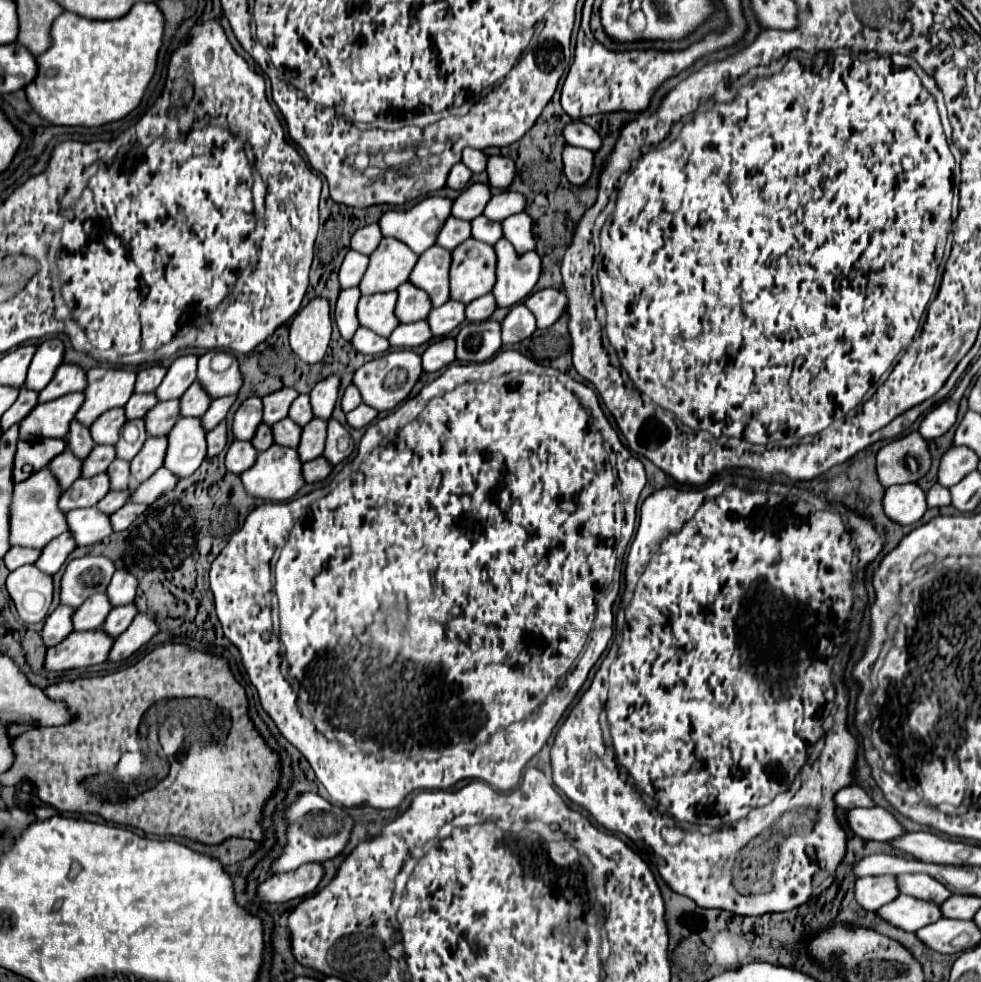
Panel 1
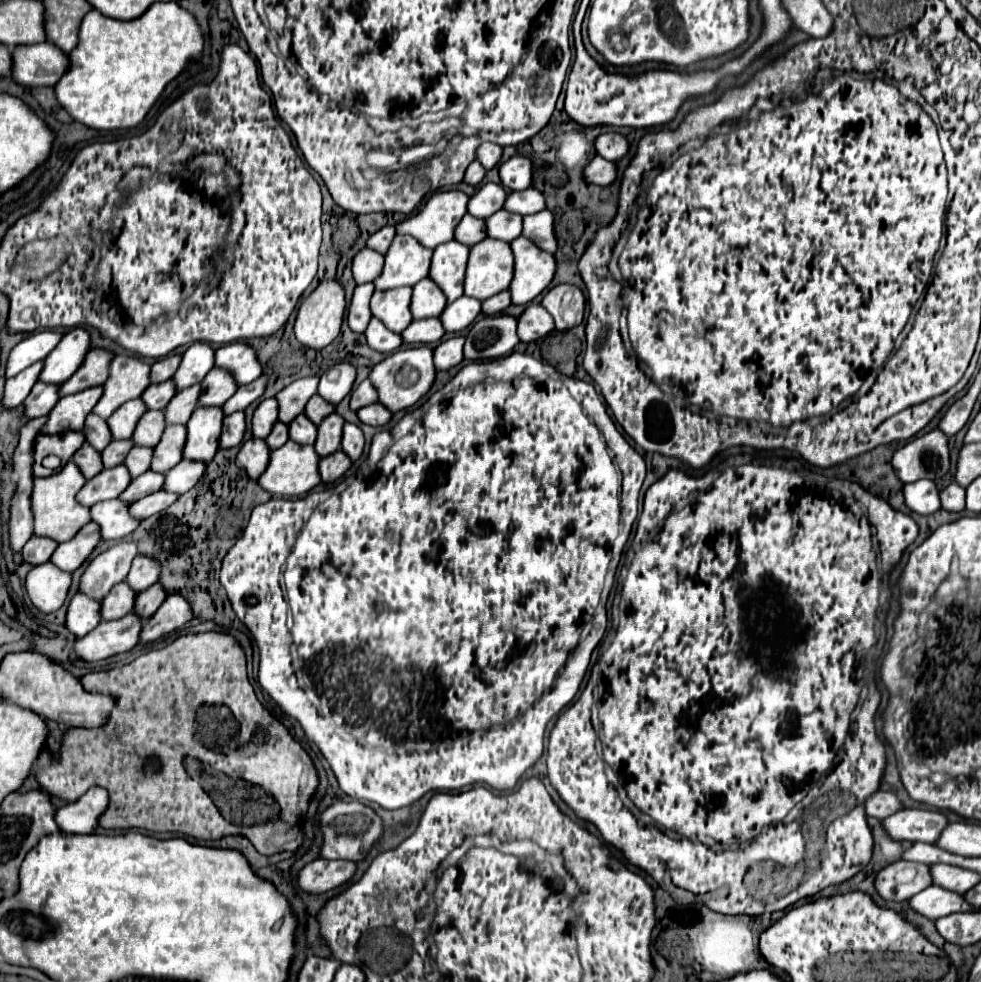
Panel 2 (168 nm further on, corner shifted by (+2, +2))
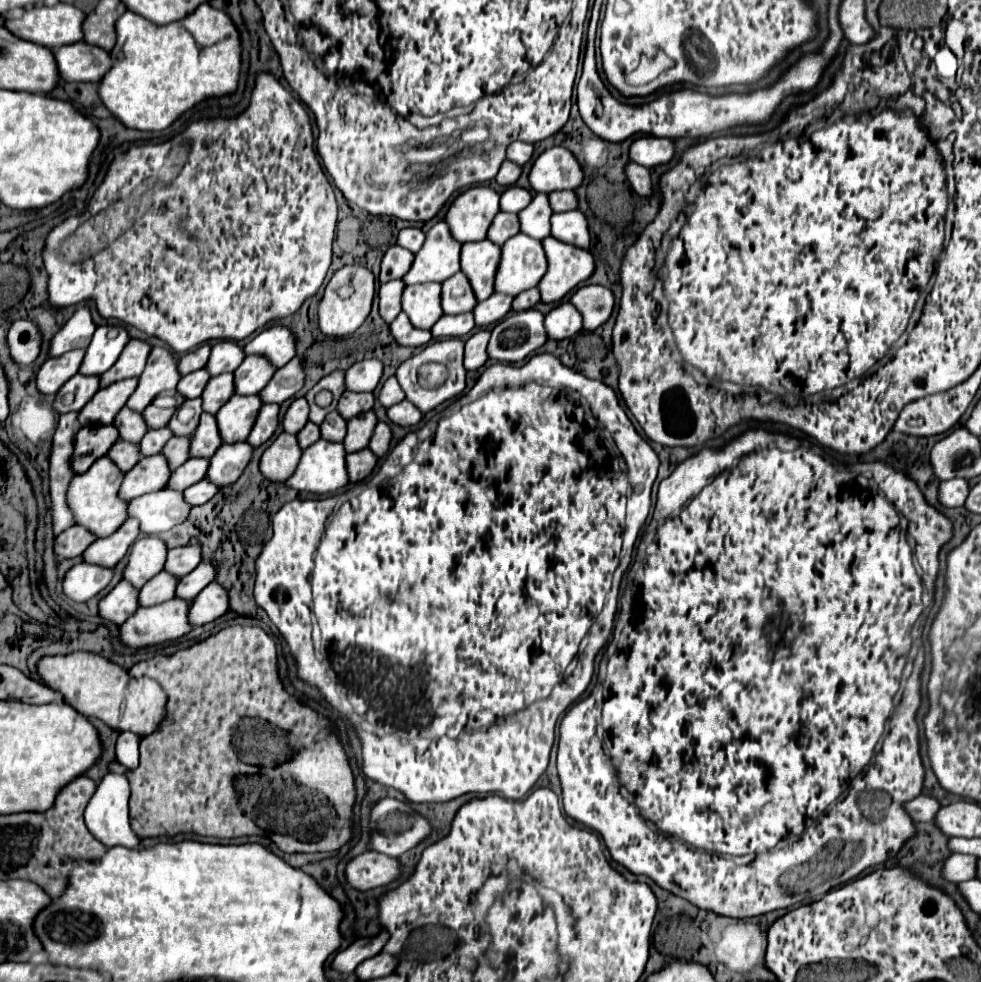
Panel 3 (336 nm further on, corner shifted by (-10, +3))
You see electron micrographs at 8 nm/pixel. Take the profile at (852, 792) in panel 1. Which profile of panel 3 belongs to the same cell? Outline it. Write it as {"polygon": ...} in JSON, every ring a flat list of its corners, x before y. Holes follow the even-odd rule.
{"polygon":[[918,796,908,802,906,808,916,822,932,822,936,818,936,812,940,810,940,802,930,796]]}

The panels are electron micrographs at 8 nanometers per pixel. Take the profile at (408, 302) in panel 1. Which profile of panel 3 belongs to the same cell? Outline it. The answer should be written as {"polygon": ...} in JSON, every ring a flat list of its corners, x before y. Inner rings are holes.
{"polygon":[[462,272,454,274,450,280,442,284,442,308,444,314,462,314,470,312,478,304,468,278]]}

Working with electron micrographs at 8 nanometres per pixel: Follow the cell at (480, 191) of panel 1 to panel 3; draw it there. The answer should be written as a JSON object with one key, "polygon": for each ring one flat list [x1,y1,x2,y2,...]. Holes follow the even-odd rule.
{"polygon":[[510,186,500,200,500,208,502,212,520,212,522,208,526,208,532,202,532,194,526,188,518,188,518,186]]}

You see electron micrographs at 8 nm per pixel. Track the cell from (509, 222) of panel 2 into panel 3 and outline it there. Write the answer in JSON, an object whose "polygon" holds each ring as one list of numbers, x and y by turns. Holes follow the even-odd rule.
{"polygon":[[536,194,530,206,526,206,518,216,524,234,536,240,544,240,544,236,550,234,550,216,552,216,548,194]]}

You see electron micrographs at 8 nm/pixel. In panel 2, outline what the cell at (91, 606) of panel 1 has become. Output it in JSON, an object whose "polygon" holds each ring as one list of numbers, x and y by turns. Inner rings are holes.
{"polygon":[[122,581,118,585,114,585,110,589,110,593,102,599,102,607,100,607,100,617,104,621,112,621,112,619,120,619,126,613,132,611,134,605,134,597,136,593]]}

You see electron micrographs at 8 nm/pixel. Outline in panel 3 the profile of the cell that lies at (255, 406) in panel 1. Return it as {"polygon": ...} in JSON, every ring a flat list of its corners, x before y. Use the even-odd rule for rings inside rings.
{"polygon":[[298,398,288,408,288,412,282,420,282,428,284,428,284,432,296,434,296,432,300,432,300,428,304,428,306,422,308,422,308,402,306,402,306,398]]}

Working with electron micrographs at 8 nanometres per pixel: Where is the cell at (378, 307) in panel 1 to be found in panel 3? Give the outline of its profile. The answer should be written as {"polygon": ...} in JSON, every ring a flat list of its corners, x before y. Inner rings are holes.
{"polygon":[[428,282,408,286,402,296,402,310,416,328,430,330,432,324,436,324,436,320,444,314,440,308,440,284]]}

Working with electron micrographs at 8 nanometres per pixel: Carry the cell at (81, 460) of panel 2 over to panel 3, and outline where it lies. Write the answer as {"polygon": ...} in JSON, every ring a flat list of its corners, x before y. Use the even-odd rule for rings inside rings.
{"polygon":[[118,440,118,442,112,446,112,450,108,452,108,456,110,456,110,458,120,466,120,470,124,470,124,472,132,470,134,464,142,458,138,444,128,444,126,440]]}

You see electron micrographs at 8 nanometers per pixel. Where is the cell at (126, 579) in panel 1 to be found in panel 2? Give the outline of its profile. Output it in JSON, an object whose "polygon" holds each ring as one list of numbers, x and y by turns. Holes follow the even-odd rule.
{"polygon":[[136,557,128,571,126,583,132,585,132,589,136,589,136,593,140,593,140,591,148,589,150,585,154,585,158,581,158,575,160,575,158,561,150,559,150,557]]}

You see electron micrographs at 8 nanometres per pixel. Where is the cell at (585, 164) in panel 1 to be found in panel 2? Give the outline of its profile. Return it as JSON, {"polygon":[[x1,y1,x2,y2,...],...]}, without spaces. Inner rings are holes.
{"polygon":[[592,157,584,165,584,181,594,185,610,185,616,177,616,165,612,161,606,161,602,157]]}

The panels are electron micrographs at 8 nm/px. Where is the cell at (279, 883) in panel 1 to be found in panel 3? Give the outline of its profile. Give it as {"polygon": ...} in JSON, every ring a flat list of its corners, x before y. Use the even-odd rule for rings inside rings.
{"polygon":[[366,852,354,858,346,866,346,878,356,890,372,890,378,886,388,886,398,880,402,866,398,858,384,856,382,852]]}

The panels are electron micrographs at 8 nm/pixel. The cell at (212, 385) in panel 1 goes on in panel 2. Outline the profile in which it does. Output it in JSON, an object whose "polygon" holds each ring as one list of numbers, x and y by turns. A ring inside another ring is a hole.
{"polygon":[[232,343,216,349,214,359,216,359,216,367,228,369,228,373,236,377,238,385,248,385,254,379,258,379,262,373,262,367,256,359,254,349,244,343]]}

